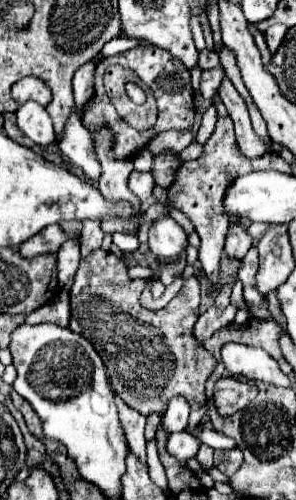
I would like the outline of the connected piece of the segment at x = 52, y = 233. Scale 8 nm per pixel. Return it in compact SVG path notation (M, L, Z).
M48 225L48 227L44 227L44 231L36 233L32 239L28 239L20 247L20 253L24 257L34 257L36 253L56 253L66 239L78 239L78 237L64 235L64 231L60 231L58 225Z

